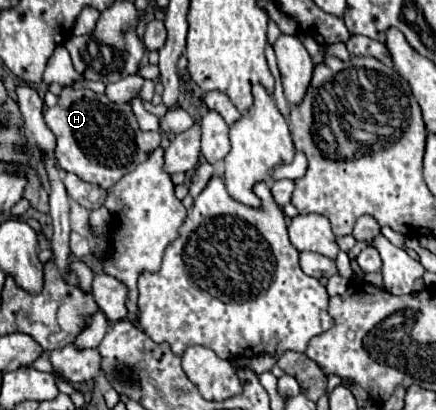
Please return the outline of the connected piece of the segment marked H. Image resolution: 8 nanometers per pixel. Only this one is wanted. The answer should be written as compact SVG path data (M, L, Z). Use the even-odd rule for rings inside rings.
M63 87L59 103L45 109L43 117L57 137L55 157L59 167L103 189L113 187L123 175L131 173L161 143L161 133L139 129L131 105L117 105L107 95L97 95L91 89Z

